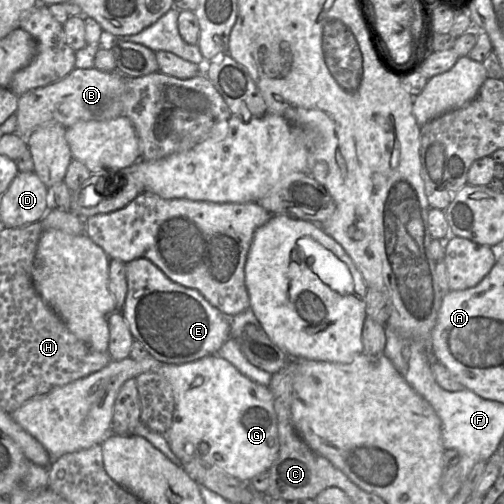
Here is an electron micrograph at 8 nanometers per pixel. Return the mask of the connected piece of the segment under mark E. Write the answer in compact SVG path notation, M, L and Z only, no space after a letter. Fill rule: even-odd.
M146 258L125 263L127 294L121 313L134 340L139 341L154 359L167 364L184 364L216 354L230 338L228 316L213 306L198 290L184 287L170 280L161 269Z

